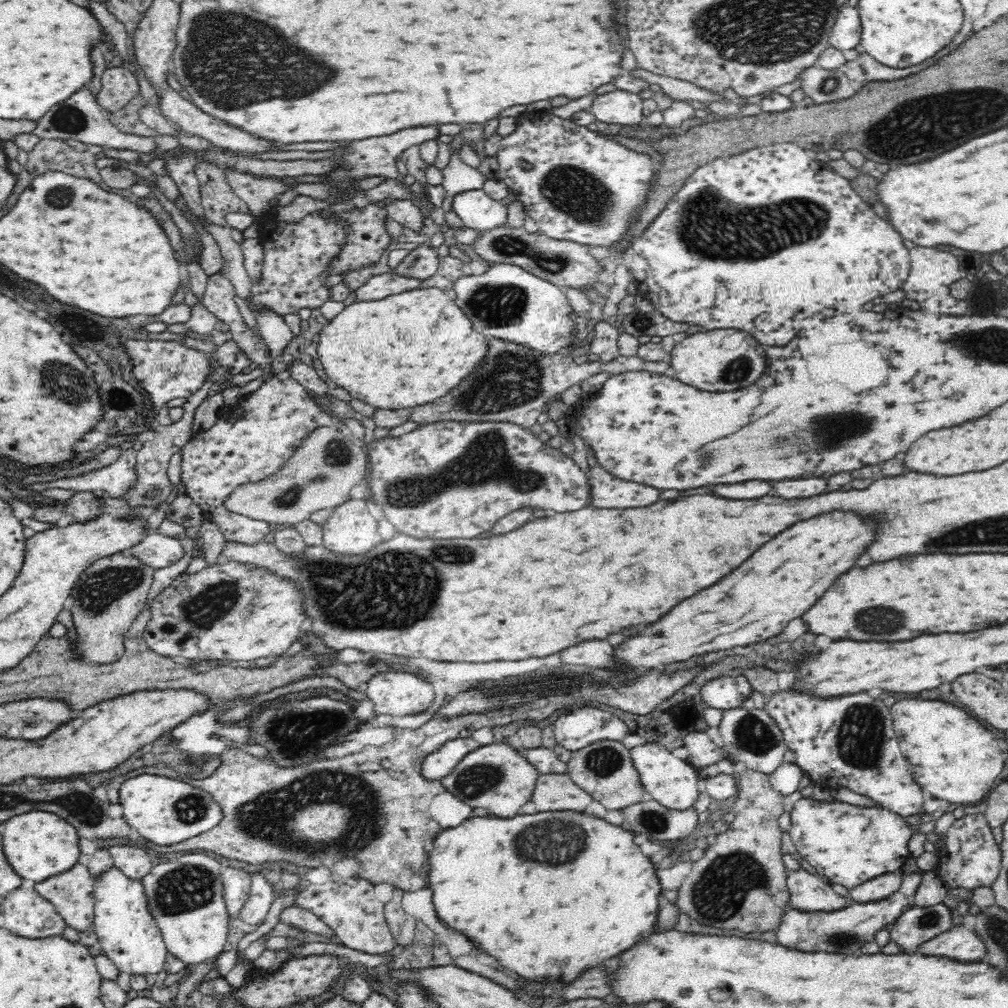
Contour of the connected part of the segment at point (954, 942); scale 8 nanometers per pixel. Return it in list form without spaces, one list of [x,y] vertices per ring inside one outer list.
[[[956,925],[928,940],[918,948],[928,956],[946,956],[958,962],[982,962],[986,956],[985,942],[976,932],[970,932],[962,925]]]

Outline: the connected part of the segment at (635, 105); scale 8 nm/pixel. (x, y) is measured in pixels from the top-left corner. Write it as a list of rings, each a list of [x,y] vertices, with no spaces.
[[[624,90],[602,94],[592,102],[588,111],[594,114],[600,122],[620,124],[621,126],[636,126],[645,117],[642,115],[642,98]]]

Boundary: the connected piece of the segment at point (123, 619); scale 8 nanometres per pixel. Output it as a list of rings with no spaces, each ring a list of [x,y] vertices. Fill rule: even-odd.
[[[119,552],[91,564],[72,589],[72,623],[80,647],[89,662],[108,664],[124,654],[125,633],[132,621],[145,609],[148,592],[154,584],[156,569],[135,555]]]

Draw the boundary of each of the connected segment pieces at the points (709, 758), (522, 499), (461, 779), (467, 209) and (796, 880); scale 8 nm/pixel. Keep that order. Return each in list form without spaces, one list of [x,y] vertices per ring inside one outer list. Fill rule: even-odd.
[[[704,731],[686,734],[683,745],[688,750],[687,762],[695,767],[708,767],[727,758],[723,747],[718,746]]]
[[[436,422],[422,425],[416,430],[398,438],[386,436],[382,439],[373,439],[370,444],[366,444],[368,458],[371,463],[370,482],[368,483],[368,492],[371,498],[376,500],[382,510],[386,512],[390,522],[398,522],[394,524],[400,532],[404,534],[425,539],[436,540],[454,540],[454,538],[472,538],[476,534],[488,532],[500,518],[522,510],[522,508],[530,508],[530,510],[556,510],[556,512],[574,512],[580,510],[588,504],[589,498],[589,480],[586,472],[572,460],[571,456],[562,454],[560,448],[552,448],[548,444],[544,444],[540,440],[540,435],[532,434],[529,428],[523,427],[515,422]]]
[[[495,741],[466,754],[440,784],[477,811],[490,810],[490,814],[494,816],[512,818],[519,816],[518,810],[532,801],[541,776],[536,766],[526,760],[526,756],[522,756],[516,744],[512,746],[508,742]]]
[[[484,189],[462,192],[452,200],[452,210],[462,222],[477,231],[498,229],[508,220],[508,208],[488,196]]]
[[[803,867],[787,871],[787,888],[790,894],[789,906],[801,912],[840,910],[850,905],[850,899],[836,894],[836,891],[821,876],[810,874]]]

